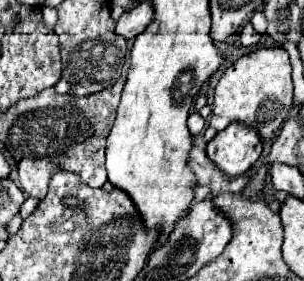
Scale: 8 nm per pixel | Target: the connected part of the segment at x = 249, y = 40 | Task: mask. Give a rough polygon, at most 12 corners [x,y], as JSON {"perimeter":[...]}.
{"perimeter":[[247,22],[239,34],[243,46],[255,46],[261,35]]}

